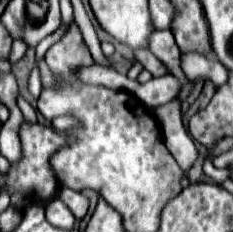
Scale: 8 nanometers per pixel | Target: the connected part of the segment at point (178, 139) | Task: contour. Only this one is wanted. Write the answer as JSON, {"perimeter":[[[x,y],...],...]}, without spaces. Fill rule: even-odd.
{"perimeter":[[[174,98],[172,102],[168,102],[166,106],[158,106],[158,108],[148,108],[150,113],[158,118],[162,134],[164,134],[164,144],[169,152],[174,156],[176,162],[182,166],[182,178],[180,184],[182,188],[188,186],[188,176],[186,172],[192,168],[192,164],[198,160],[198,152],[194,146],[194,140],[188,136],[182,118],[180,118],[180,104]]]}

